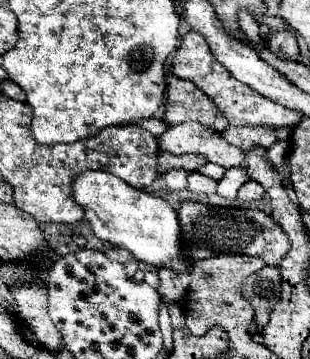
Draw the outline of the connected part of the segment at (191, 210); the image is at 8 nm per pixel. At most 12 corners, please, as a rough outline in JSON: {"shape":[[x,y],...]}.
{"shape":[[256,208],[178,210],[192,262],[260,256],[278,266],[290,242]]}

